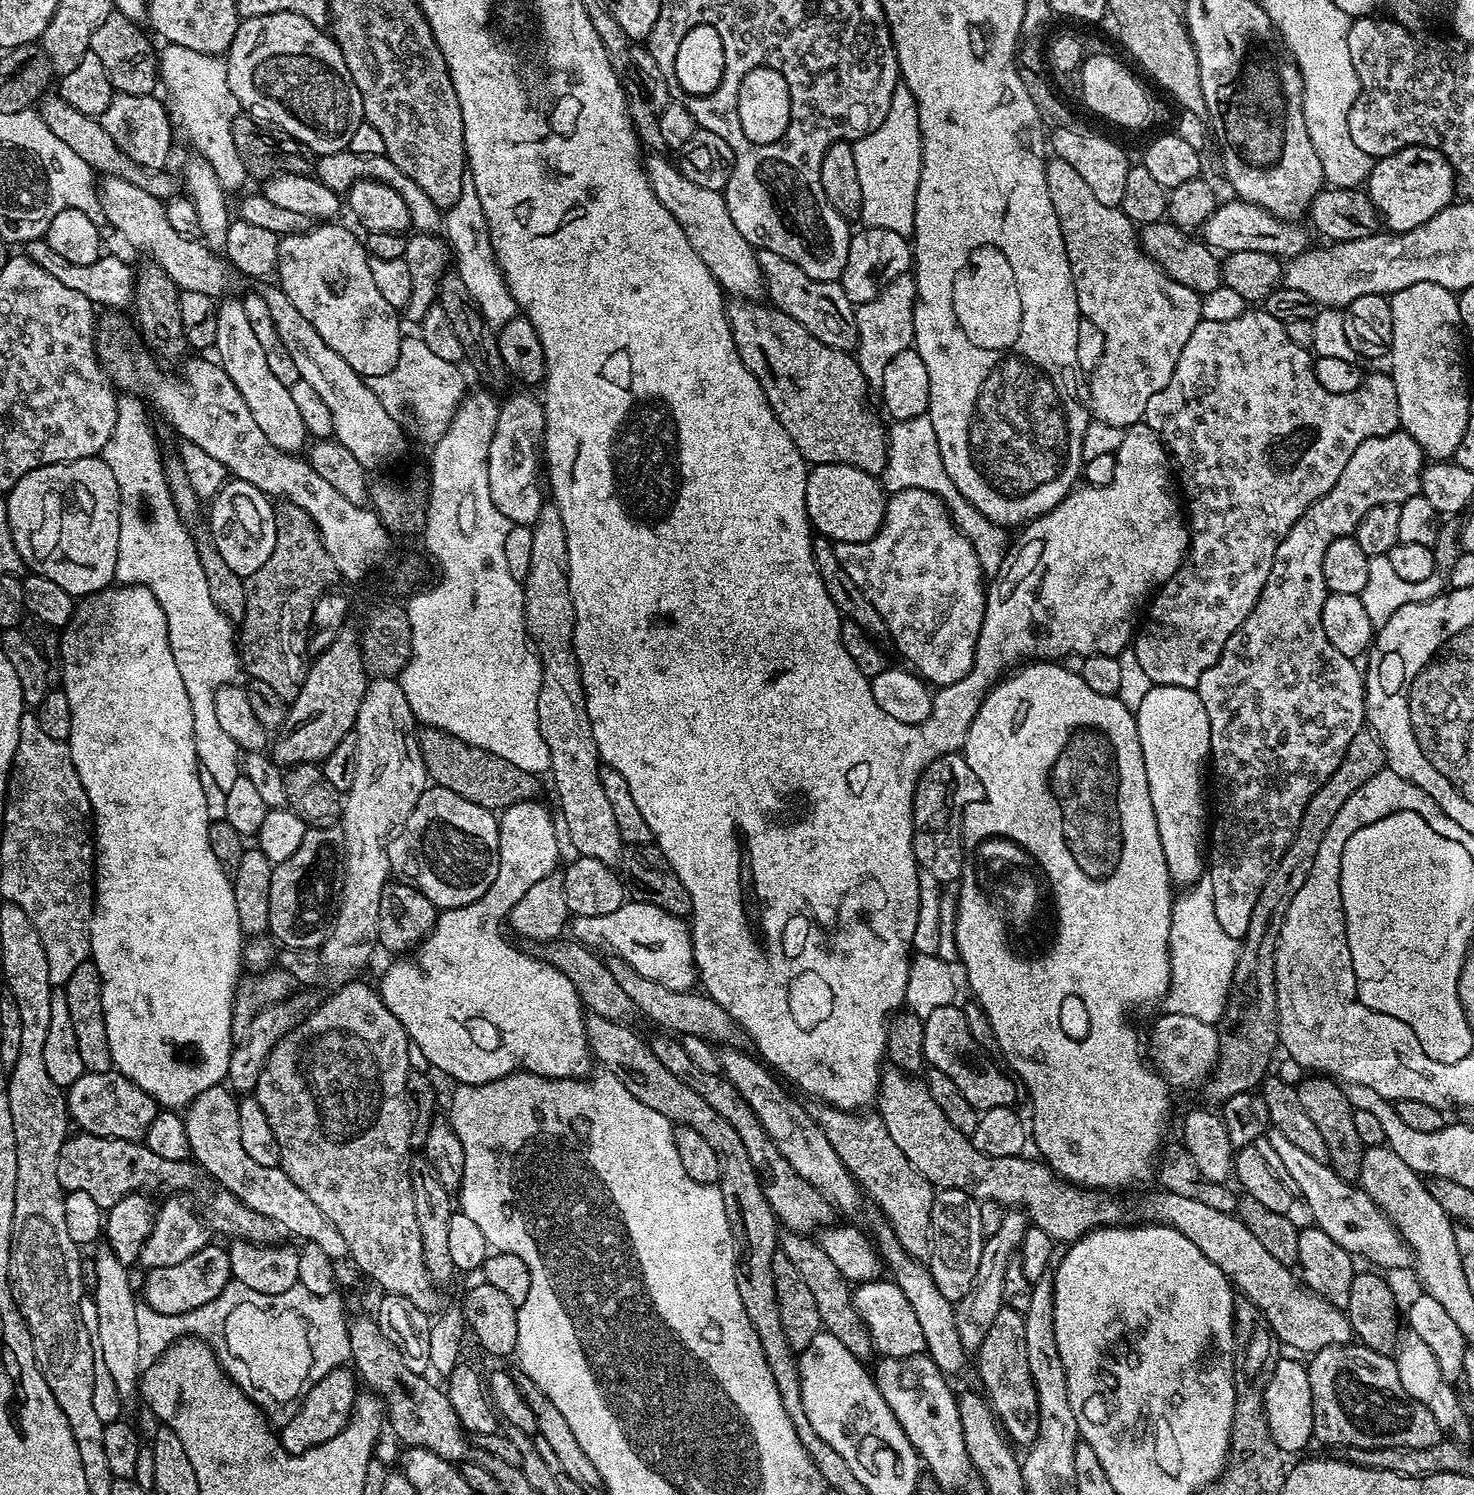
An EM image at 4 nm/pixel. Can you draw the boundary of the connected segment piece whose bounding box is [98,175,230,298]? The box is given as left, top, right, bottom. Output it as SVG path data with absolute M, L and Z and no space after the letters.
M105 175L99 181L98 191L103 219L108 219L134 247L149 252L152 255L149 257L162 266L166 274L170 274L181 292L198 290L200 294L213 298L227 293L224 291L228 288L229 265L211 248L207 248L203 240L191 240L178 234L178 230L173 230L166 219L165 201L154 198L154 194L146 194L142 186L134 186L134 182L126 182L117 176Z

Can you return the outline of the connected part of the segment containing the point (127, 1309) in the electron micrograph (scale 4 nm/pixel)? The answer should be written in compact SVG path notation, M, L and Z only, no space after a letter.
M109 1247L101 1248L101 1252L95 1253L94 1256L98 1282L90 1292L93 1302L98 1306L98 1338L94 1343L102 1346L102 1358L106 1362L110 1378L114 1378L114 1386L118 1386L121 1401L128 1402L131 1396L137 1395L138 1381L142 1371L142 1365L138 1362L138 1314L136 1313L138 1296L137 1293L136 1296L132 1293L132 1284L128 1281L129 1269L126 1265L112 1253Z

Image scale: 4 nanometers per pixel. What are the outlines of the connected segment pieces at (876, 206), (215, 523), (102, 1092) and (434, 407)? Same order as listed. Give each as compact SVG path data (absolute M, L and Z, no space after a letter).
M896 87L894 98L890 98L890 110L886 110L886 118L882 118L882 126L855 140L852 149L854 167L858 169L858 183L862 186L862 214L859 223L865 228L894 230L894 234L911 237L922 162L916 100L907 88Z
M229 479L224 487L211 497L212 513L206 516L213 542L235 574L246 578L254 574L270 558L276 537L276 508L262 490L245 480Z
M115 1070L111 1072L85 1072L80 1075L78 1082L74 1082L66 1089L68 1114L73 1125L77 1124L80 1132L88 1132L91 1136L111 1136L114 1140L130 1140L140 1142L144 1139L150 1122L154 1122L158 1105L146 1090L142 1090L130 1078Z
M405 335L400 341L400 357L394 370L371 377L370 383L374 394L378 394L378 402L386 406L390 415L399 417L404 407L412 408L421 438L435 442L442 438L442 434L446 434L454 414L460 408L460 401L466 395L464 376L460 370L457 365L437 358L419 335Z

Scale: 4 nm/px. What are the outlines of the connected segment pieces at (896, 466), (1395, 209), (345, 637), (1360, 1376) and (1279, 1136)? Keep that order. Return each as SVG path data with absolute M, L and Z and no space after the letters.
M927 414L919 416L918 418L910 418L902 421L893 421L889 425L889 428L887 429L887 434L888 434L887 462L886 462L886 466L884 467L880 475L880 480L884 490L887 493L891 494L893 492L901 492L904 489L922 489L922 490L926 490L928 493L934 493L936 496L939 496L940 499L945 501L945 505L949 508L949 511L951 512L951 518L953 520L953 524L955 524L956 527L959 528L960 532L963 533L970 540L971 544L974 546L975 553L978 554L979 565L982 566L982 570L985 574L985 577L994 578L997 575L997 573L1000 572L1001 566L1004 564L1004 560L1008 555L1008 550L1009 548L1011 548L1012 545L1011 535L1008 536L1007 532L1009 531L1003 525L996 524L994 523L993 520L986 518L986 516L982 514L982 512L978 510L976 507L972 506L972 504L969 503L969 501L966 498L961 497L960 492L958 492L957 488L954 486L952 481L950 481L949 474L946 473L946 468L942 463L941 451L938 450L938 438L935 437L933 422L930 421L930 418L927 416Z
M1411 144L1400 148L1394 154L1379 157L1373 163L1372 172L1366 181L1368 197L1379 212L1383 227L1391 233L1414 230L1414 226L1422 226L1422 222L1434 218L1434 214L1453 203L1452 191L1455 188L1458 188L1458 177L1452 170L1452 163L1444 157L1439 148L1429 148L1426 144Z
M351 626L337 632L334 642L326 650L315 653L316 661L307 665L298 698L288 704L280 736L271 741L270 755L277 764L291 766L308 763L319 765L356 726L358 706L368 689L370 679L364 668L357 629Z
M1331 1344L1318 1350L1307 1361L1314 1414L1313 1437L1324 1444L1349 1448L1382 1446L1434 1446L1442 1439L1434 1414L1422 1406L1402 1386L1396 1361L1391 1355L1376 1352L1365 1344Z
M1269 1127L1267 1140L1271 1155L1277 1156L1282 1161L1282 1166L1286 1166L1292 1179L1291 1187L1298 1193L1299 1199L1300 1196L1304 1199L1304 1204L1312 1215L1311 1223L1315 1227L1326 1230L1326 1234L1330 1234L1330 1238L1334 1238L1338 1246L1351 1252L1353 1257L1365 1256L1372 1263L1369 1265L1377 1269L1404 1268L1413 1263L1414 1257L1408 1243L1400 1237L1400 1231L1388 1221L1386 1213L1364 1193L1363 1188L1343 1180L1333 1170L1331 1163L1310 1158L1310 1154L1306 1154L1296 1143L1290 1142L1290 1138L1282 1134L1282 1130Z

